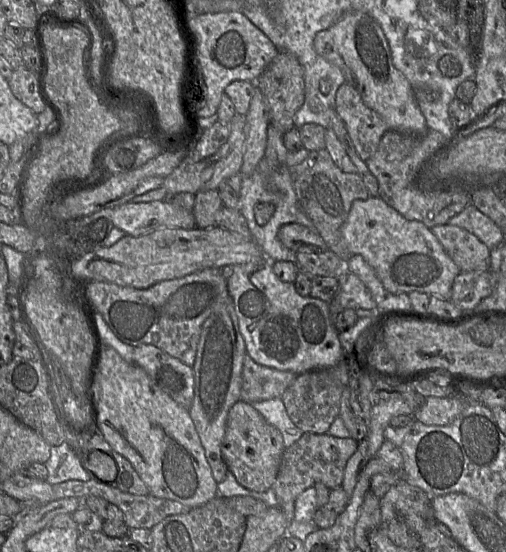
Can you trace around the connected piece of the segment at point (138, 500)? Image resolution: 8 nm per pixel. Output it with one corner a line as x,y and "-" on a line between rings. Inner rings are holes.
90,479
88,481
80,480
68,480
66,482
52,485
53,488
53,500
61,499
65,497
77,497
86,498
87,496
98,496
118,506
124,514
125,523
130,528
148,528
151,529
154,525
161,522
168,516
183,514
190,511
192,508
183,505
180,502
158,498
148,495
134,495
110,486
107,483
103,483
97,479

